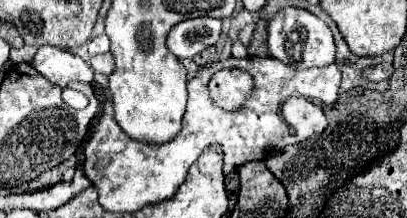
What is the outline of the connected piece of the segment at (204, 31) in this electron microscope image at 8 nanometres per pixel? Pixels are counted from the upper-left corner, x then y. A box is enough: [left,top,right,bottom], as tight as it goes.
[167,17,221,59]

